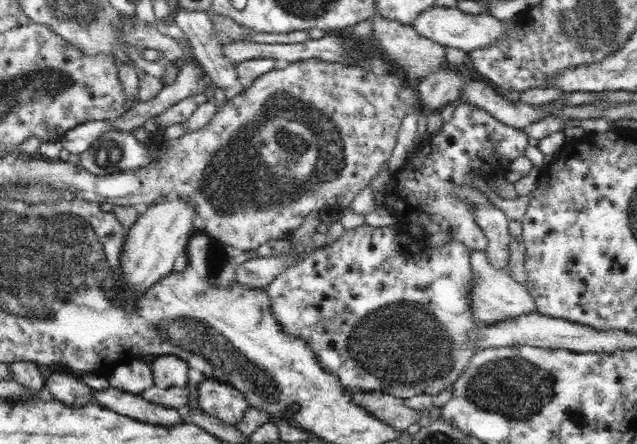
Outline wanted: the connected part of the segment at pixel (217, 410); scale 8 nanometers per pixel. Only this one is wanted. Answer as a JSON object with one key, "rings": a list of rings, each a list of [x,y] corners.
{"rings":[[[205,378],[195,388],[199,406],[212,415],[236,425],[242,420],[249,404],[244,395],[234,387],[219,380]]]}

